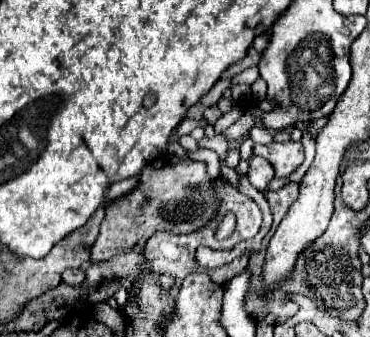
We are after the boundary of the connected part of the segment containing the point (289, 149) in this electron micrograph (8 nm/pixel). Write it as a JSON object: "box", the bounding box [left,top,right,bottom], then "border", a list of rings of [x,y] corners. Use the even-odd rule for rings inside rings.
{"box":[253,141,303,177],"border":[[[299,141],[255,145],[253,153],[265,157],[273,165],[275,177],[287,177],[303,163],[303,145]]]}

